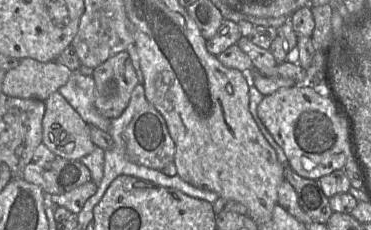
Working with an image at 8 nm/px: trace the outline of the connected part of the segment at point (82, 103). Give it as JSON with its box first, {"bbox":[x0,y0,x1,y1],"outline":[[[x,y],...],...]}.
{"bbox":[58,69,113,131],"outline":[[[80,69],[75,70],[58,91],[87,124],[109,131],[113,119],[105,118],[95,107],[96,85],[92,75],[83,75]]]}

